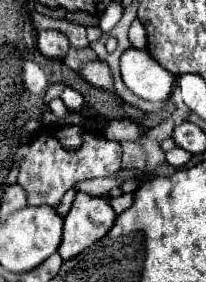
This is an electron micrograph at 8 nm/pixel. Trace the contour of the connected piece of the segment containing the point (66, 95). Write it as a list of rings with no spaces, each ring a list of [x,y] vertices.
[[[65,88],[65,90],[63,90],[63,94],[61,94],[61,100],[63,100],[63,102],[65,102],[65,106],[67,106],[69,110],[73,110],[73,112],[77,112],[77,110],[83,110],[83,108],[85,108],[83,98],[81,98],[73,88]]]

